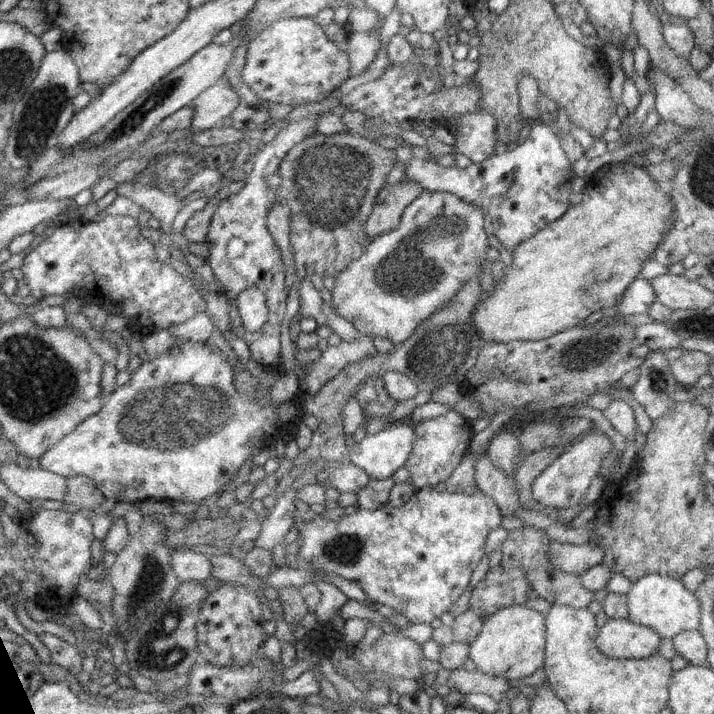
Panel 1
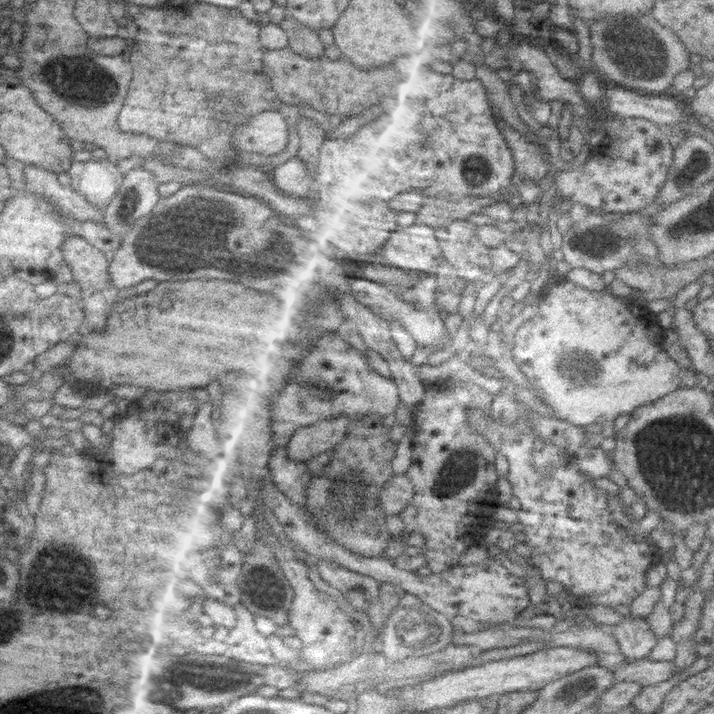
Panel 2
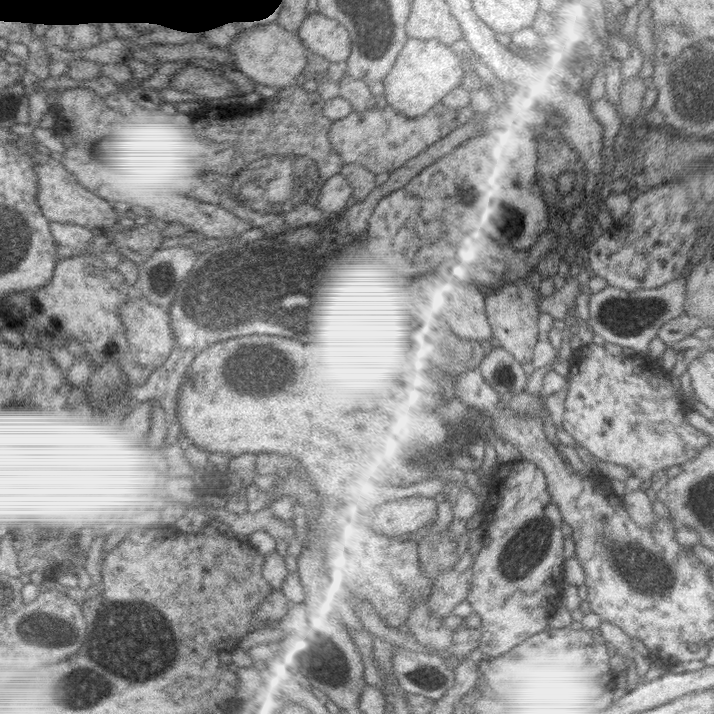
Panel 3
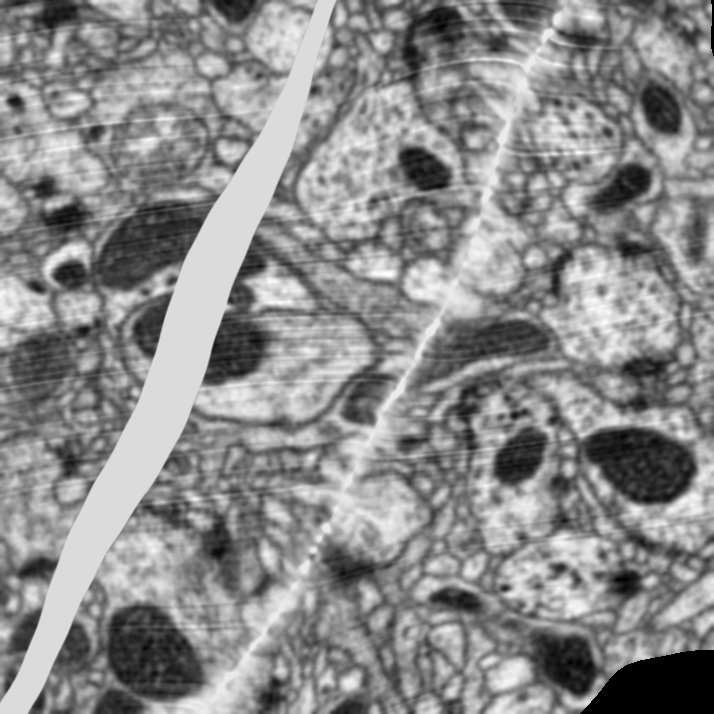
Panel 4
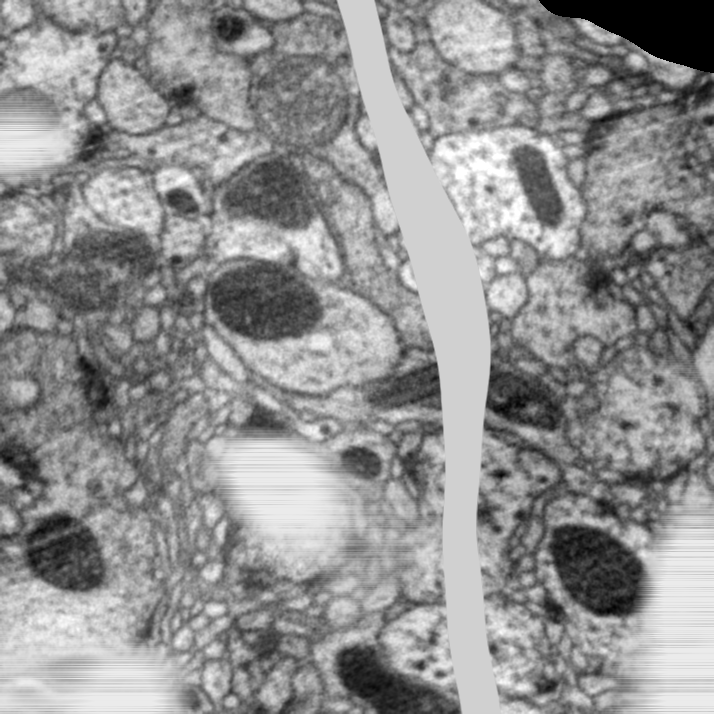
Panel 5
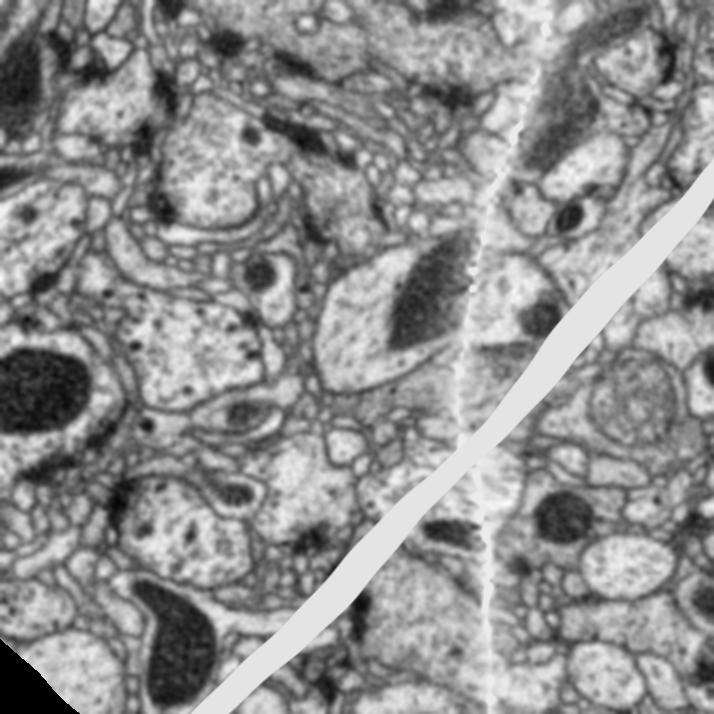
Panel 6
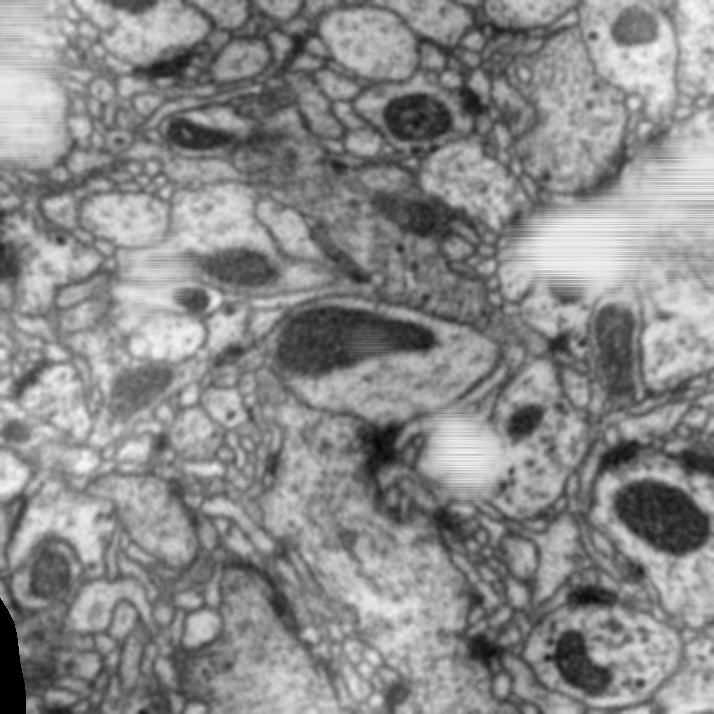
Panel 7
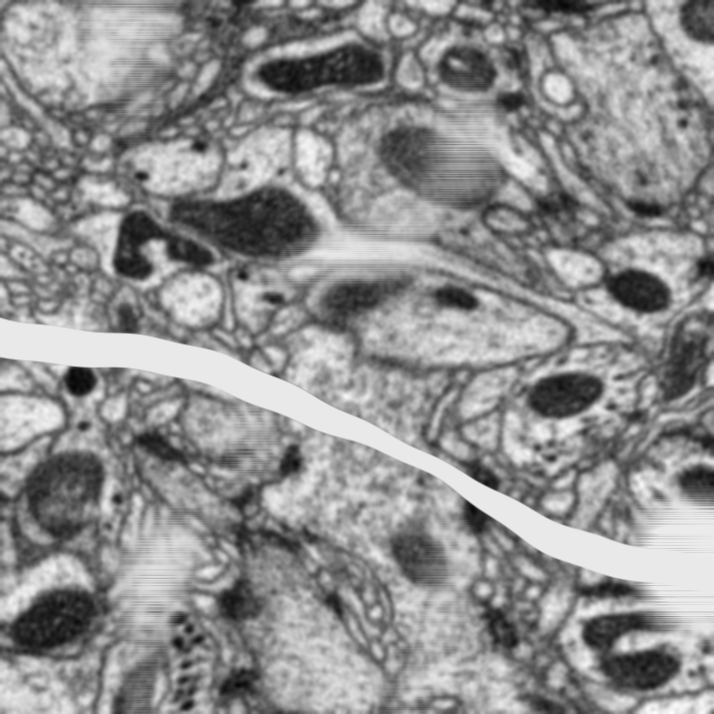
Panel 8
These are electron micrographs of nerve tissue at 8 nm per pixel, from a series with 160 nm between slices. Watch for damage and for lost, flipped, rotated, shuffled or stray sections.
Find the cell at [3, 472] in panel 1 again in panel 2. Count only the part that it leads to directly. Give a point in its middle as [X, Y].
[704, 361]

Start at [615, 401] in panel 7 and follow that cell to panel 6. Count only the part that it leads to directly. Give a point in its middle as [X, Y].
[234, 494]

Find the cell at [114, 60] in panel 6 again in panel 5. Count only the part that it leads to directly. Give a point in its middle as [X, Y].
[215, 677]

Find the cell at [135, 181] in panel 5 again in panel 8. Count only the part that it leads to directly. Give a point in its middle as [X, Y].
[194, 299]

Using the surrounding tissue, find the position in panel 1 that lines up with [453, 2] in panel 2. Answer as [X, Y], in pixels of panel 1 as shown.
[455, 690]

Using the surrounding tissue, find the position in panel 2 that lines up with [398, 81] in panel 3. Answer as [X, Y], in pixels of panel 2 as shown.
[343, 26]

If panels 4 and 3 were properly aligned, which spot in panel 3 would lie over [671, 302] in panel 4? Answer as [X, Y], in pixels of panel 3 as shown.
[671, 405]

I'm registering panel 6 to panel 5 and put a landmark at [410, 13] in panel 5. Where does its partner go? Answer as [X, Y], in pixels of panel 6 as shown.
[660, 528]

